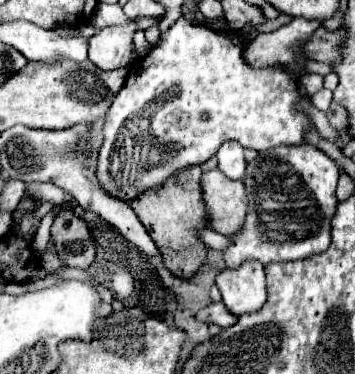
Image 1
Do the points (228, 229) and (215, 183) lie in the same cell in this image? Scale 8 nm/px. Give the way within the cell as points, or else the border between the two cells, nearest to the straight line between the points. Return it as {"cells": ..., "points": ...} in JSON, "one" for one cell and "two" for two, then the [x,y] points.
{"cells":"one","points":[[219,207]]}

